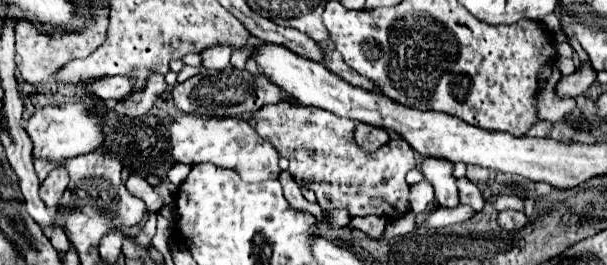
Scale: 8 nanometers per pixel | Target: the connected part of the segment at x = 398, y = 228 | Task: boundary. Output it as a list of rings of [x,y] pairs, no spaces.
[[[407,212],[405,216],[397,218],[397,220],[389,220],[387,228],[385,228],[385,238],[395,238],[401,234],[407,234],[415,228],[415,214]]]

